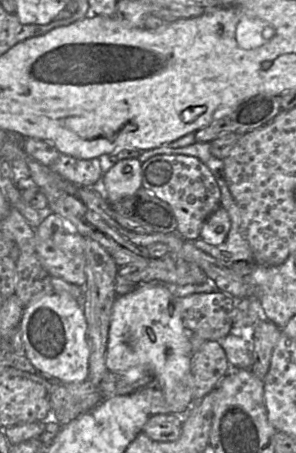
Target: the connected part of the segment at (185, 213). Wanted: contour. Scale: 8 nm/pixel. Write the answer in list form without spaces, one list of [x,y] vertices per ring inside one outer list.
[[[155,155],[141,167],[142,187],[171,207],[177,221],[177,234],[188,241],[198,240],[207,219],[221,207],[220,188],[209,168],[198,158],[187,155]]]

